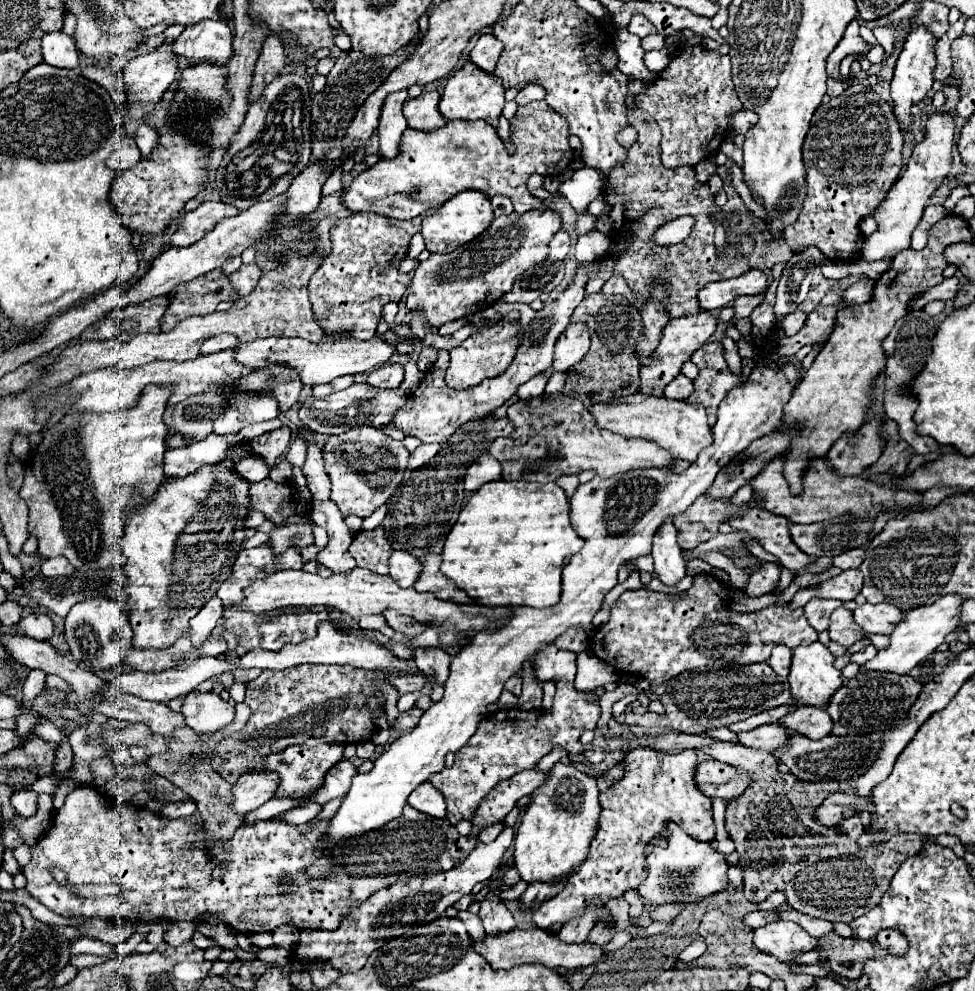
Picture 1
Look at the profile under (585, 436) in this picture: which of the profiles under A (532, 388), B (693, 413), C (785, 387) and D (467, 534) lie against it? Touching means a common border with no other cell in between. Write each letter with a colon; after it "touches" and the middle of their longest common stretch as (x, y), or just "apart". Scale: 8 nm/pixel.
A: touches (532, 398)
B: touches (628, 436)
C: touches (633, 469)
D: touches (527, 481)

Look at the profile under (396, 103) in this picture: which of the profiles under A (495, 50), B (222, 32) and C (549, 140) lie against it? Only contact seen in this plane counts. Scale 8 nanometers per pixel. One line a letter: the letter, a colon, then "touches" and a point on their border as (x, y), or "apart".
A: apart
B: apart
C: touches (398, 147)

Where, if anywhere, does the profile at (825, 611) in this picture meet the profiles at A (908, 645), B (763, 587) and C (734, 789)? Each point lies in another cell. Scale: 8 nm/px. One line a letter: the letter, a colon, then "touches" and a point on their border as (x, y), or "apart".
A: apart
B: apart
C: apart

